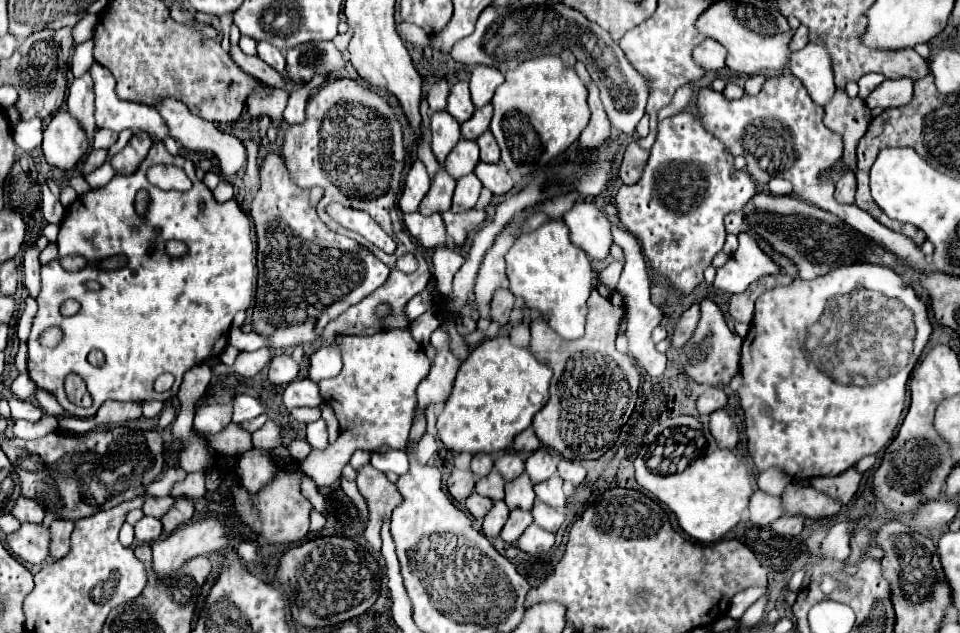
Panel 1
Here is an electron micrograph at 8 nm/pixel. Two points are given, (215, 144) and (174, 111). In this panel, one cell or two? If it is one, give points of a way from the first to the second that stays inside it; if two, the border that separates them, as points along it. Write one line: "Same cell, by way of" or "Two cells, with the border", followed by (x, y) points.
Same cell, by way of (193, 128)

